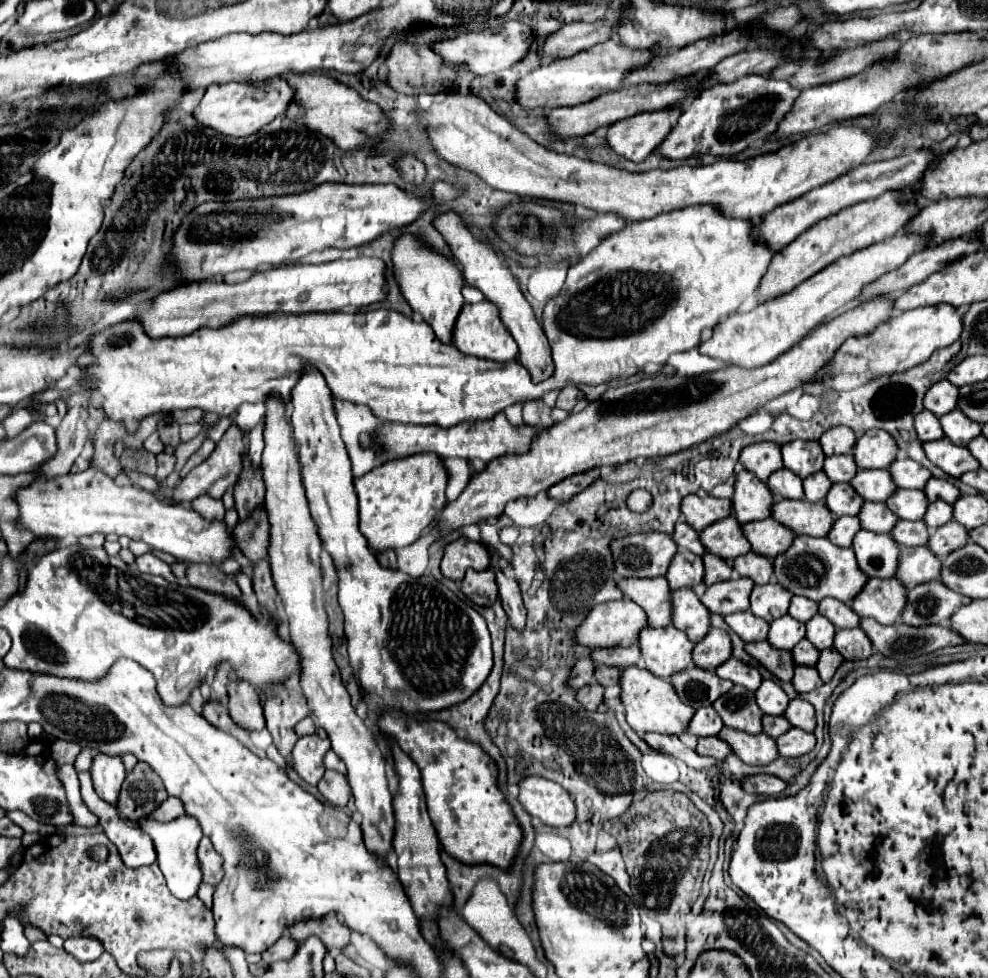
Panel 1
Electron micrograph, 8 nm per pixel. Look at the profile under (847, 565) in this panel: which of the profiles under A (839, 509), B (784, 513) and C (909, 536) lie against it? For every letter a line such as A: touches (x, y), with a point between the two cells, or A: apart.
A: apart
B: touches (810, 536)
C: apart

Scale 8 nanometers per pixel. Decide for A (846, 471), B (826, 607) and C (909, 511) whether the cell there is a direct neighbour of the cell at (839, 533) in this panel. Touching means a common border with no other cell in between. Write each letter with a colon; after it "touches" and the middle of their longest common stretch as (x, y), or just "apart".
A: apart
B: apart
C: apart

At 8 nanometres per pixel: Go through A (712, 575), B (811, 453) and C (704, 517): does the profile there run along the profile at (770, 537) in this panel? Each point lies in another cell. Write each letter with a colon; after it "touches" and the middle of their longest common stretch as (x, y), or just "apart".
A: apart
B: apart
C: apart

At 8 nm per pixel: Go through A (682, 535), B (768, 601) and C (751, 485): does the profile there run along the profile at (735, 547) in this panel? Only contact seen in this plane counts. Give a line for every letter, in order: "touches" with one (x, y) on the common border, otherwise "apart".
A: touches (701, 542)
B: apart
C: touches (735, 519)

